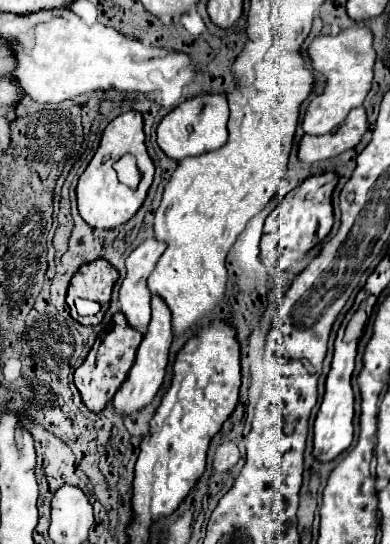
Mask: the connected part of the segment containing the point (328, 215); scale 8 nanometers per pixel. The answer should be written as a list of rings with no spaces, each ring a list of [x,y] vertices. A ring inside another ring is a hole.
[[[334,173],[314,175],[314,177],[308,177],[294,191],[290,191],[286,197],[282,197],[278,207],[266,217],[266,223],[264,223],[264,233],[260,241],[262,263],[286,265],[286,269],[290,269],[298,261],[302,261],[304,255],[314,245],[324,241],[324,237],[330,233],[332,223],[334,223],[330,197],[332,197],[336,183],[338,183],[338,177]]]

